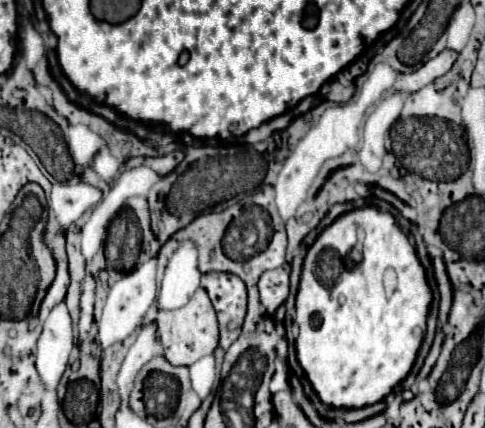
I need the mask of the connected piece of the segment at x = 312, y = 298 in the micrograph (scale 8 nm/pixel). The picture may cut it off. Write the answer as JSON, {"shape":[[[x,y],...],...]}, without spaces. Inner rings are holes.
{"shape":[[[367,206],[351,210],[327,226],[303,260],[295,304],[295,322],[299,324],[299,336],[295,340],[297,362],[321,402],[331,408],[353,410],[377,404],[387,394],[391,394],[395,386],[407,378],[417,358],[421,340],[425,336],[431,298],[433,296],[425,280],[425,270],[419,264],[415,248],[411,246],[409,238],[395,226],[395,218],[391,214]],[[315,260],[335,262],[333,276],[337,276],[337,284],[331,290],[325,290],[315,278]]]}

